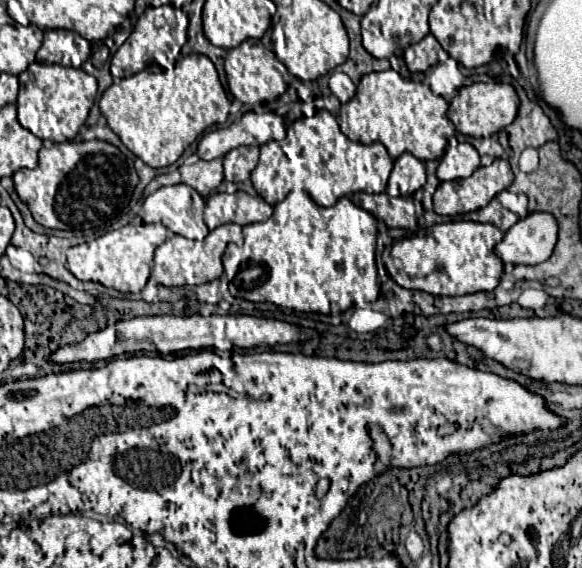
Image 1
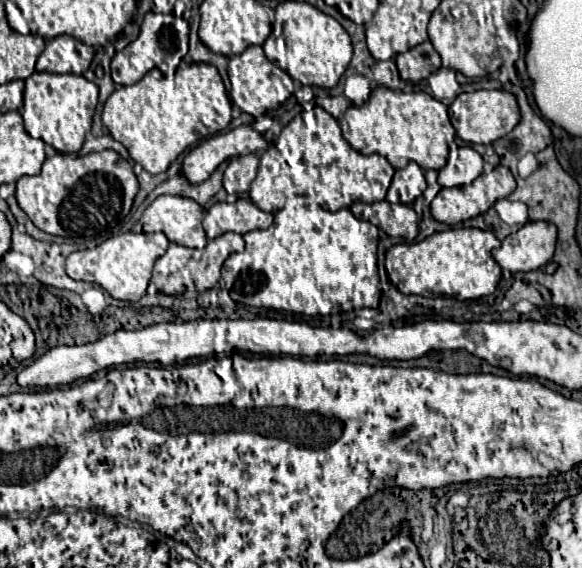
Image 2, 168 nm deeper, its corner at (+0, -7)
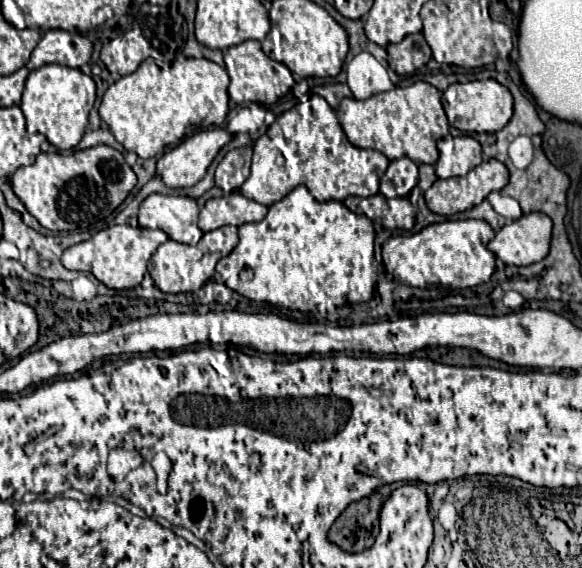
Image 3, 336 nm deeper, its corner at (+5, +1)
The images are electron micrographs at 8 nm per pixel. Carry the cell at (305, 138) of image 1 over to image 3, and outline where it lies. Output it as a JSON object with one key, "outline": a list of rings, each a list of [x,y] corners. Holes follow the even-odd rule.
{"outline":[[[312,94],[306,102],[278,115],[268,131],[254,143],[252,171],[240,187],[242,195],[262,205],[274,205],[294,187],[306,185],[316,201],[344,201],[350,195],[370,197],[378,193],[388,159],[374,149],[354,147],[324,97]]]}

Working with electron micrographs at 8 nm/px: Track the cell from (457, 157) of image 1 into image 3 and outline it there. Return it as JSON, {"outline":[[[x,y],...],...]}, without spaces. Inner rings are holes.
{"outline":[[[451,134],[438,140],[437,148],[439,158],[436,162],[436,175],[442,179],[466,175],[470,169],[482,163],[482,147],[474,137],[460,135],[453,137]]]}

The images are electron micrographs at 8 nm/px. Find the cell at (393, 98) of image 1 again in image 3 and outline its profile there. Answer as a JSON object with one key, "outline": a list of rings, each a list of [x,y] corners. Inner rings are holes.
{"outline":[[[416,81],[410,87],[394,87],[370,99],[342,99],[336,111],[338,121],[354,147],[376,149],[390,161],[408,157],[414,163],[436,163],[436,141],[449,134],[450,125],[442,101],[442,93],[426,81]]]}

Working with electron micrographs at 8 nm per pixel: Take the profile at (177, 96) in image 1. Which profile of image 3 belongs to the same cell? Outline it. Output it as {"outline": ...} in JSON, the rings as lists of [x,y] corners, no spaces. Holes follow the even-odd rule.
{"outline":[[[177,55],[168,69],[161,69],[148,58],[134,73],[120,77],[106,89],[100,117],[126,151],[148,159],[162,153],[164,147],[176,145],[191,131],[222,125],[230,110],[228,83],[226,69],[208,59]]]}

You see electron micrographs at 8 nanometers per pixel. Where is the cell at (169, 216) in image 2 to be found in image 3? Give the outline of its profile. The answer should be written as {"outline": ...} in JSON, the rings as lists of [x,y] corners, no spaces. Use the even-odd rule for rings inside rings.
{"outline":[[[150,195],[138,210],[140,227],[162,229],[170,239],[186,245],[196,245],[202,237],[198,229],[198,205],[190,197],[180,195]]]}

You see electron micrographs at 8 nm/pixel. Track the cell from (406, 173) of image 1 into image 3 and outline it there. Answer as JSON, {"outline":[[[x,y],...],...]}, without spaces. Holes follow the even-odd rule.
{"outline":[[[408,157],[390,161],[380,178],[379,192],[388,198],[407,196],[418,185],[418,165]]]}

